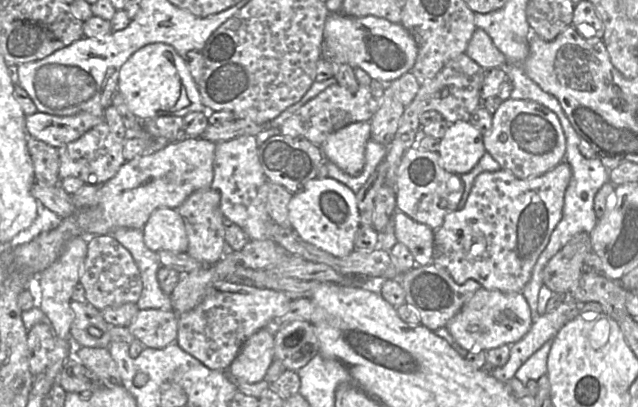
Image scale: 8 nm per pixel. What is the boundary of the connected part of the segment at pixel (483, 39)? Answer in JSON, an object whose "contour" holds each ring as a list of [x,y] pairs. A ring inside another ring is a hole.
{"contour":[[[476,28],[466,48],[465,54],[484,69],[504,68],[506,57],[495,46],[491,37]]]}

